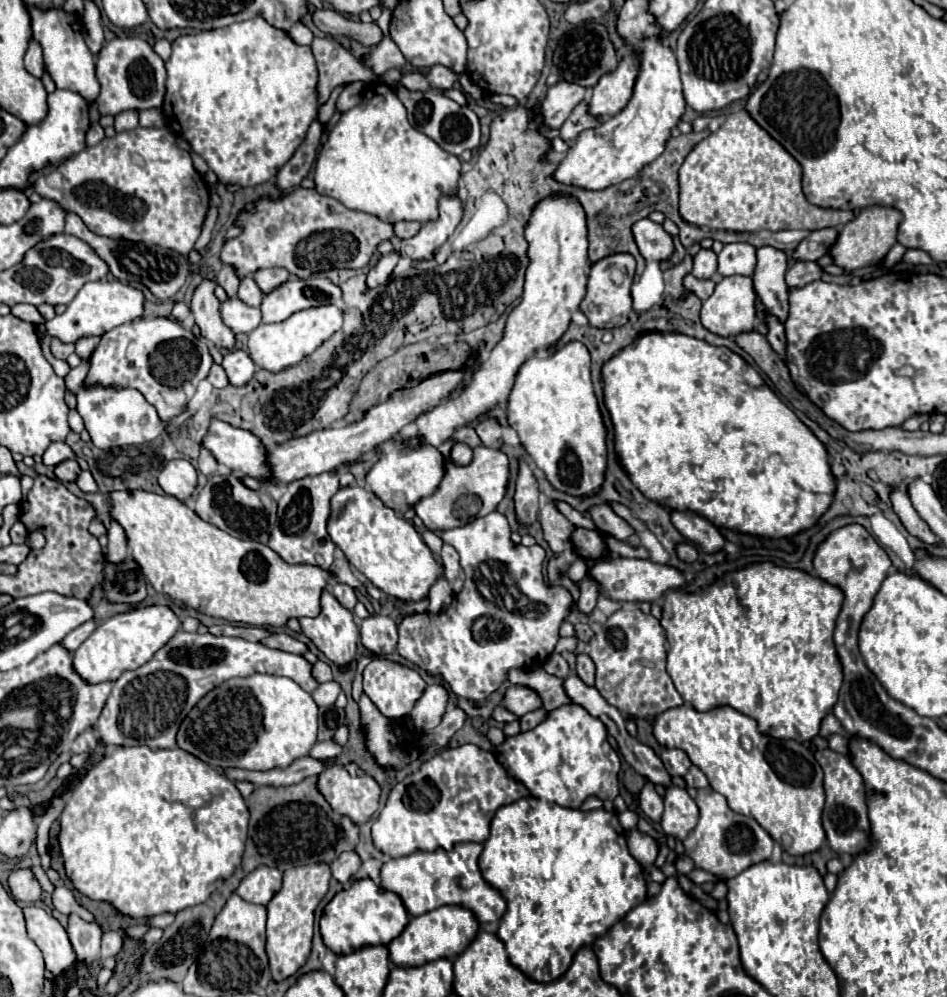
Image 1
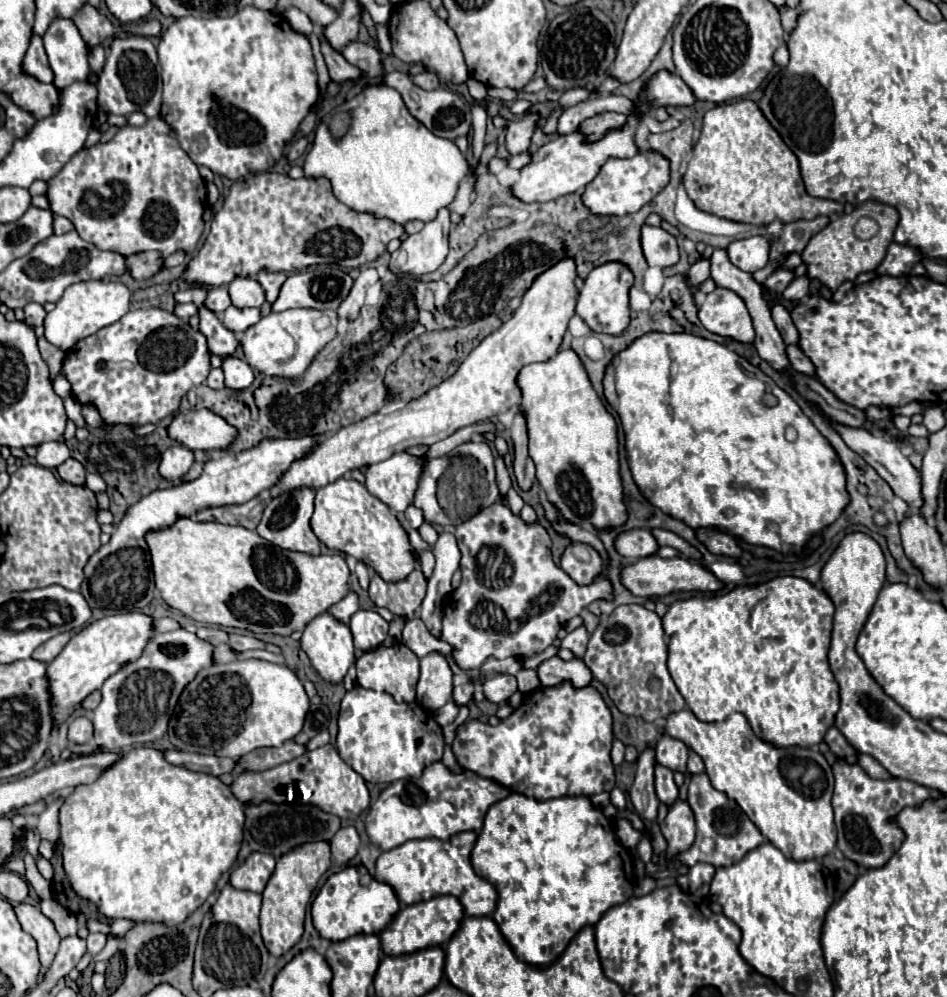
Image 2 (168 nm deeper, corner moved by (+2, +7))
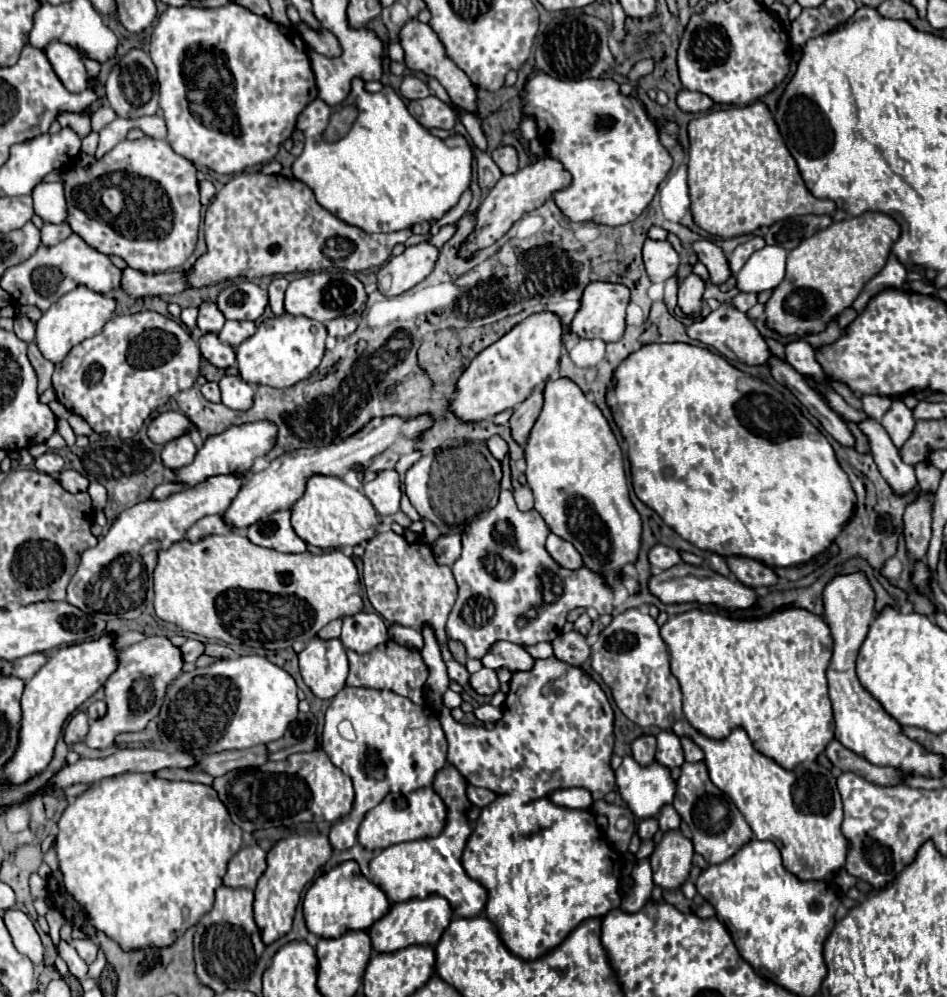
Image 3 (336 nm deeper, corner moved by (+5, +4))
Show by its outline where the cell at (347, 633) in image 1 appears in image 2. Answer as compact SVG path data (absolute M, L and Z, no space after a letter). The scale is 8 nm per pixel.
M329 612L313 618L307 628L303 630L303 638L301 638L301 648L305 650L305 654L311 660L311 666L317 670L317 674L331 682L331 684L339 684L343 682L343 676L347 674L349 666L355 660L355 648L353 648L353 636L351 630L341 624L339 620L335 620Z

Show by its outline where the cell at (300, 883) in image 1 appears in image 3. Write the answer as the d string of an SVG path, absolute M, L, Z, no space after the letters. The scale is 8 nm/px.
M318 831L292 833L272 845L272 849L266 855L268 869L260 877L258 887L254 891L254 921L266 945L274 943L292 929L294 913L304 887L314 879L316 871L330 859L330 855L332 847L328 843L328 837L320 835Z

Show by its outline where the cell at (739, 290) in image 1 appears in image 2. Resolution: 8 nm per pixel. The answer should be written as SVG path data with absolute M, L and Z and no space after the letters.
M717 286L705 296L699 306L699 320L717 336L727 336L743 344L751 344L755 338L755 328L745 302L727 288Z

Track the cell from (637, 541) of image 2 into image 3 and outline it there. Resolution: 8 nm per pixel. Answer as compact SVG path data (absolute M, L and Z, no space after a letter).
M654 545L650 551L648 551L648 561L652 567L658 567L658 569L668 569L676 563L680 563L680 553L672 547L664 547L664 545Z

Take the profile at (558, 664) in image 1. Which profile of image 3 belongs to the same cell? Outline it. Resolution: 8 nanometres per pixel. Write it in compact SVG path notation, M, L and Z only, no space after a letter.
M576 631L562 633L552 641L552 647L554 647L556 659L568 665L580 665L590 657L590 647L586 645L586 639Z

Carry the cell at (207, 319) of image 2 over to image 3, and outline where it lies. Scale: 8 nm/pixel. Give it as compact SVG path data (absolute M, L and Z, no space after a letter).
M204 333L200 337L200 351L202 351L202 357L216 367L226 369L236 363L236 351L228 343L220 341L216 333Z

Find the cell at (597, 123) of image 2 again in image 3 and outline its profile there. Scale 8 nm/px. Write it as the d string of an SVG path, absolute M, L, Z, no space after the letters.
M544 73L530 79L524 87L524 111L538 123L538 137L552 157L556 157L572 175L568 189L554 193L556 205L562 213L576 223L592 221L600 225L624 225L636 219L648 203L654 199L658 185L666 179L672 157L658 139L654 123L648 119L642 103L634 97L618 93L618 83L612 79L582 79L582 81L558 81Z

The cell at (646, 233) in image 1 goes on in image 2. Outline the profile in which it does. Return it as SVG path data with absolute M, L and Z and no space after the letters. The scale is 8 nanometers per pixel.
M643 226L643 252L649 262L649 266L659 266L667 268L679 262L679 248L675 236L665 232L663 228L653 228L653 226Z

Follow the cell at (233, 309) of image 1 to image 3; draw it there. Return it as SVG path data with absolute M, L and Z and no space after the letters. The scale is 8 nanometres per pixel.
M226 321L218 335L224 343L230 343L232 347L238 347L244 339L252 337L254 331L256 331L254 321Z

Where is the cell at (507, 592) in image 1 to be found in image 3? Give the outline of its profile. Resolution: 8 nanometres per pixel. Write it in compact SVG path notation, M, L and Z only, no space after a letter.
M500 495L500 501L484 517L472 521L462 533L462 555L452 565L458 583L458 599L448 615L446 635L466 647L470 659L482 659L498 641L532 647L540 641L554 641L566 623L568 611L576 607L594 607L600 615L612 613L614 591L604 575L588 567L568 571L560 567L546 551L546 537L550 529L536 509L522 513L512 495Z

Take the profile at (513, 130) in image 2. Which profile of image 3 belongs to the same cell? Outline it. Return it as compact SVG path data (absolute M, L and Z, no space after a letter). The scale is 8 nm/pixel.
M500 145L498 149L494 149L492 159L504 175L518 171L518 151L512 145Z

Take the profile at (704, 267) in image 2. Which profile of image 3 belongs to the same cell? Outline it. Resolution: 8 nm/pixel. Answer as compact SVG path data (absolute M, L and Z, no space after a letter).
M690 273L682 283L680 283L680 289L678 289L678 307L692 315L692 313L700 313L700 307L702 307L702 293L704 293L704 279Z

